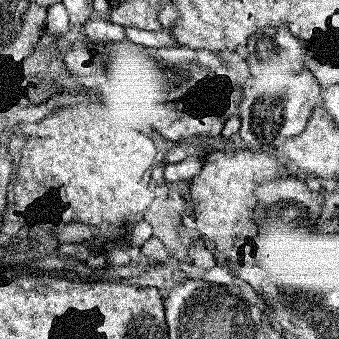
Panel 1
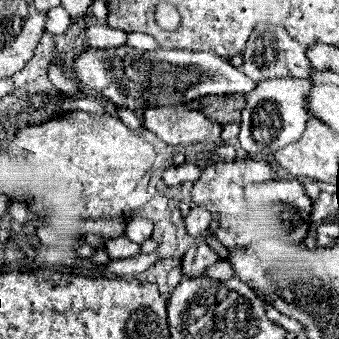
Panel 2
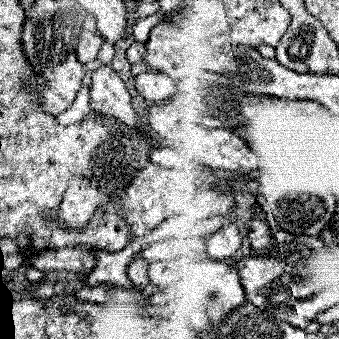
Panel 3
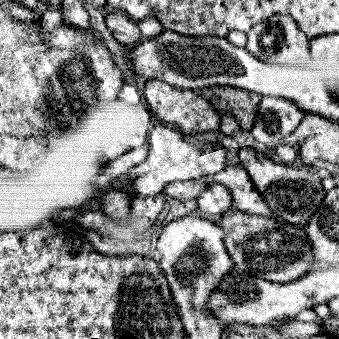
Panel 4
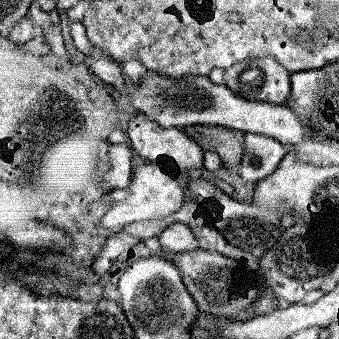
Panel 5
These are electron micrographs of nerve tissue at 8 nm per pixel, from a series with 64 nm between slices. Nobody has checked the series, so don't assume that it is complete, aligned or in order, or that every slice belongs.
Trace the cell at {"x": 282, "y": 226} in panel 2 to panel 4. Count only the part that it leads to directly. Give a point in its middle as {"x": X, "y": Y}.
{"x": 292, "y": 194}

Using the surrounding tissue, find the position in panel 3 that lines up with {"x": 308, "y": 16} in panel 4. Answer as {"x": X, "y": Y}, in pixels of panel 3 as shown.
{"x": 334, "y": 25}

